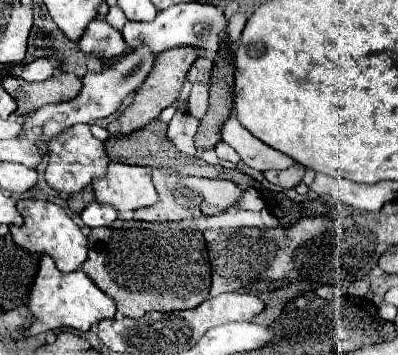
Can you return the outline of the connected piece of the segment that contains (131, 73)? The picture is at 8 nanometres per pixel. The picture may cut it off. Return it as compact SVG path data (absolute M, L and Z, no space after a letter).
M147 44L119 56L113 60L113 64L109 64L105 70L101 72L87 72L83 76L83 90L79 92L79 96L75 96L73 100L67 102L59 102L59 104L47 104L43 108L39 108L31 118L27 118L25 128L29 128L31 124L43 124L43 152L47 152L47 142L49 136L59 134L59 130L73 126L73 124L93 124L99 118L107 118L113 112L119 110L119 106L123 104L123 100L135 92L139 88L139 84L143 84L143 80L147 78L147 74L153 70L155 64L155 52L151 52L151 48Z

